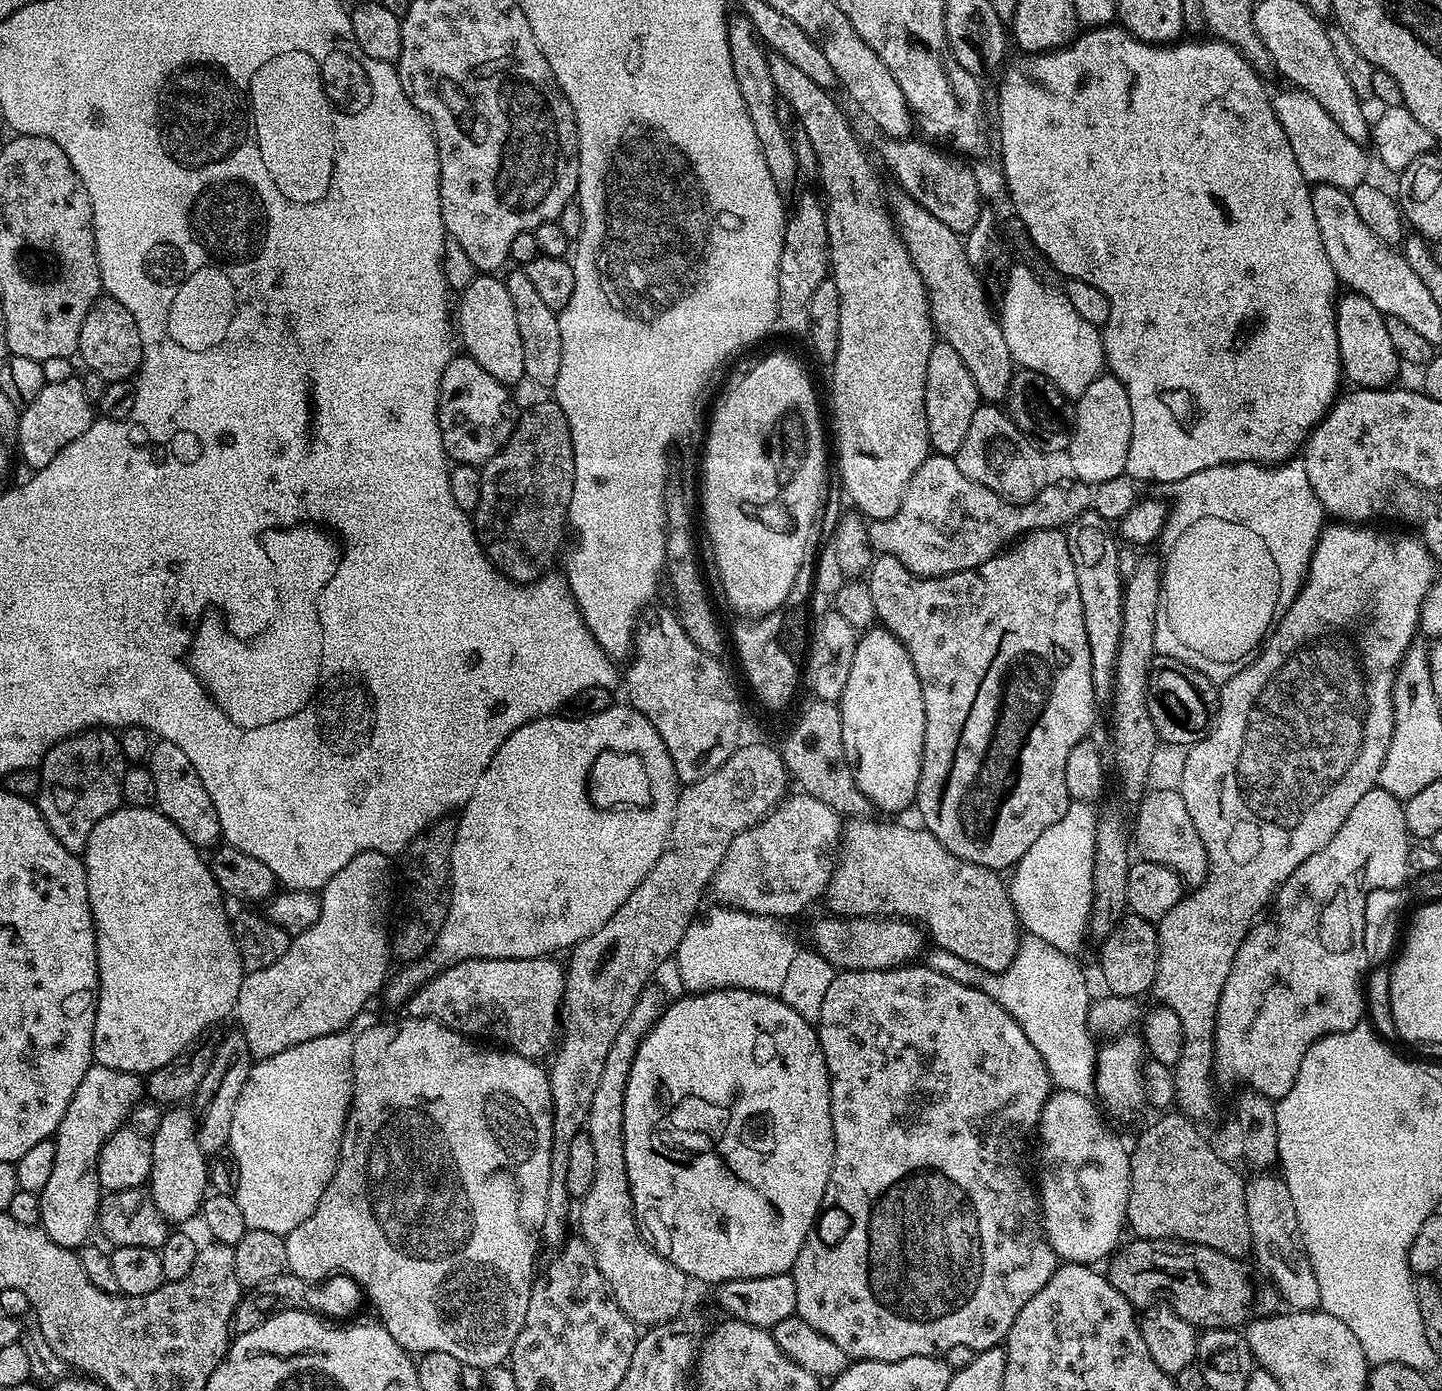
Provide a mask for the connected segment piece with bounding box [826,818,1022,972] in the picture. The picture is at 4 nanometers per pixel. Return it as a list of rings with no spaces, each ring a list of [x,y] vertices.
[[[852,818],[843,825],[842,828],[842,847],[838,852],[838,859],[835,861],[832,877],[828,883],[826,901],[828,900],[828,912],[841,918],[851,918],[853,916],[871,916],[873,918],[899,918],[901,920],[910,920],[913,924],[919,926],[926,933],[927,939],[935,947],[950,950],[950,954],[958,954],[958,958],[964,958],[974,966],[978,966],[987,972],[1004,972],[1014,962],[1014,954],[1018,950],[1022,939],[1022,929],[1019,920],[1016,919],[1016,911],[1012,905],[1010,888],[1007,883],[1000,881],[1001,873],[999,871],[987,868],[986,866],[977,866],[950,854],[934,834],[927,830],[921,830],[919,827],[907,828],[904,824],[883,824],[877,818]]]

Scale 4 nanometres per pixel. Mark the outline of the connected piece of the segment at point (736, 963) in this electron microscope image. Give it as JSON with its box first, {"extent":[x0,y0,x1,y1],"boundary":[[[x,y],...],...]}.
{"extent":[674,906,760,992],"boundary":[[[715,906],[709,912],[701,911],[692,925],[682,934],[674,953],[674,961],[680,967],[680,980],[684,983],[683,991],[713,992],[719,988],[741,988],[755,992],[760,988],[760,916],[743,912],[737,908]]]}

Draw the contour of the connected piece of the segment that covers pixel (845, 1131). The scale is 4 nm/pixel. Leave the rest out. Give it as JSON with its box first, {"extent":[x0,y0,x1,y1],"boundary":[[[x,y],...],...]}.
{"extent":[790,966,1058,1362],"boundary":[[[901,966],[899,968],[887,968],[886,970],[858,970],[849,972],[840,970],[835,973],[829,990],[826,991],[826,998],[823,999],[820,1019],[818,1021],[818,1031],[820,1033],[820,1045],[824,1051],[824,1061],[828,1067],[828,1081],[830,1082],[830,1118],[832,1119],[832,1129],[834,1130],[834,1162],[830,1170],[830,1178],[826,1186],[826,1194],[820,1203],[820,1215],[817,1216],[815,1224],[812,1225],[810,1234],[798,1250],[798,1258],[794,1262],[790,1275],[794,1278],[794,1294],[796,1295],[795,1315],[804,1319],[818,1333],[824,1334],[826,1338],[834,1342],[839,1349],[844,1350],[853,1361],[857,1360],[877,1360],[878,1362],[898,1362],[902,1358],[914,1358],[915,1356],[940,1356],[950,1346],[970,1346],[977,1350],[981,1348],[994,1348],[1001,1342],[1007,1340],[1010,1326],[1014,1326],[1014,1318],[1018,1318],[1018,1310],[1050,1282],[1050,1278],[1058,1267],[1058,1257],[1056,1251],[1050,1246],[1050,1242],[1044,1237],[1044,1225],[1042,1223],[1040,1201],[1037,1189],[1028,1181],[1028,1176],[1024,1173],[1024,1147],[1028,1144],[1028,1139],[1033,1139],[1034,1133],[1040,1126],[1040,1115],[1042,1106],[1046,1106],[1048,1097],[1054,1091],[1054,1085],[1050,1074],[1046,1070],[1046,1062],[1042,1062],[1042,1054],[1034,1050],[1034,1042],[1014,1022],[1014,1018],[990,994],[986,994],[980,988],[966,986],[962,982],[954,982],[954,978],[946,978],[946,974],[938,974],[938,970],[930,970],[923,966]]]}

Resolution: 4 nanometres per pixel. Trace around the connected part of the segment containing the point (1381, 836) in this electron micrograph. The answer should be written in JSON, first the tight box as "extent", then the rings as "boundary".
{"extent":[1214,786,1410,1102],"boundary":[[[1377,786],[1371,788],[1366,794],[1362,794],[1362,799],[1355,804],[1354,810],[1350,810],[1346,822],[1342,822],[1342,826],[1338,826],[1338,834],[1334,834],[1334,838],[1330,838],[1330,842],[1326,842],[1326,846],[1322,846],[1322,850],[1318,850],[1318,854],[1310,854],[1310,858],[1306,858],[1306,862],[1302,862],[1302,866],[1298,866],[1298,870],[1294,870],[1294,874],[1290,874],[1290,878],[1286,878],[1286,882],[1280,885],[1270,908],[1272,917],[1269,920],[1261,919],[1259,922],[1253,923],[1252,927],[1248,929],[1248,933],[1244,935],[1242,946],[1238,946],[1238,954],[1234,954],[1234,962],[1230,966],[1226,986],[1222,986],[1222,998],[1218,1002],[1218,1014],[1216,1015],[1216,1056],[1214,1059],[1214,1076],[1221,1085],[1223,1085],[1222,1083],[1244,1084],[1240,1086],[1247,1086],[1251,1091],[1260,1092],[1274,1102],[1280,1100],[1288,1093],[1290,1086],[1294,1086],[1294,1078],[1302,1066],[1302,1058],[1314,1041],[1321,1040],[1323,1036],[1329,1036],[1335,1032],[1345,1032],[1351,1028],[1357,1028],[1362,1023],[1362,1016],[1360,1016],[1362,979],[1356,973],[1356,967],[1358,967],[1358,950],[1360,949],[1358,922],[1360,921],[1360,912],[1364,909],[1364,892],[1366,886],[1376,884],[1395,884],[1400,888],[1410,876],[1409,849],[1410,837],[1403,803],[1394,794]]]}

